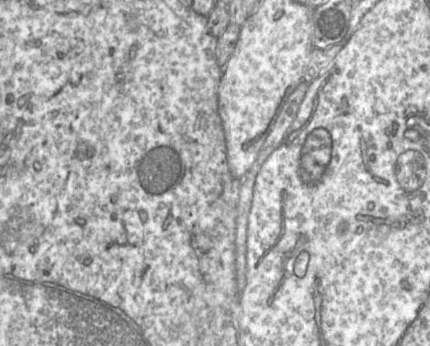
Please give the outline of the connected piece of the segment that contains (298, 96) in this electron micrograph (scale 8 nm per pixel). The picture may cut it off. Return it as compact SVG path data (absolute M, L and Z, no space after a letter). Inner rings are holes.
M302 81L290 94L249 172L258 175L267 158L281 145L296 118L308 86L309 83Z

